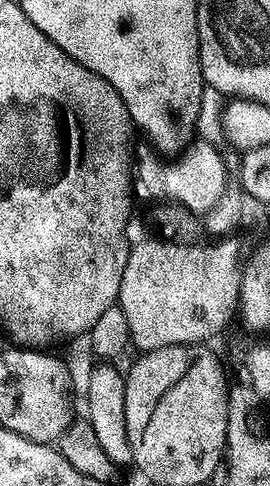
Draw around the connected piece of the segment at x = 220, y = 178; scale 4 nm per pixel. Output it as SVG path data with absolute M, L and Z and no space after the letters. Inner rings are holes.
M196 140L189 143L178 158L166 160L150 148L139 147L133 167L133 195L139 201L168 203L199 216L216 210L223 203L230 182L226 164L218 151L212 143Z

